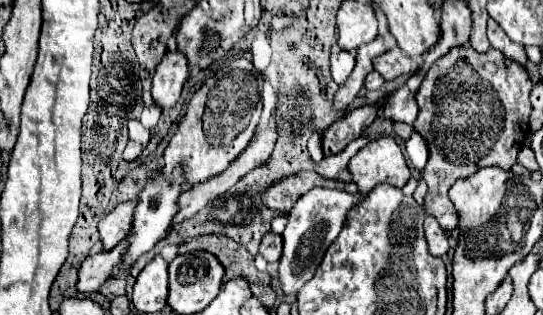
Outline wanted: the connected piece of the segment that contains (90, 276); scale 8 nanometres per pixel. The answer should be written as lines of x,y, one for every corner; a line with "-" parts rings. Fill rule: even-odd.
126,238
108,252
88,256
78,270
78,290
84,294
96,292
106,280
110,280
114,266
118,266
118,262
122,262
124,252
126,252

